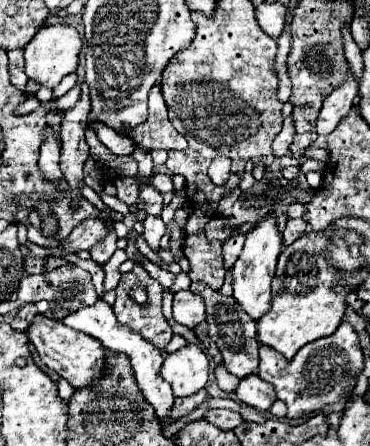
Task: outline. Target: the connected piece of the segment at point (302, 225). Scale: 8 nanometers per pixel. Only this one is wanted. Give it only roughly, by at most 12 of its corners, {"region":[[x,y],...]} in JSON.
{"region":[[288,219],[284,245],[306,233],[304,219]]}

